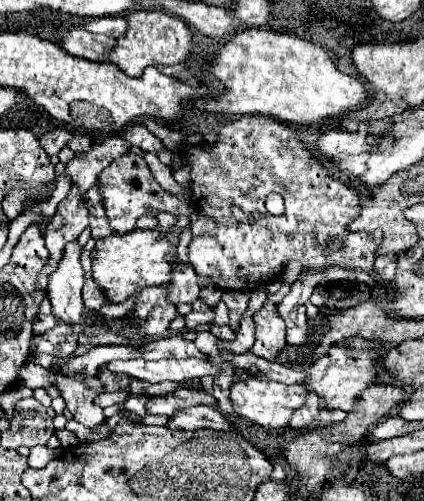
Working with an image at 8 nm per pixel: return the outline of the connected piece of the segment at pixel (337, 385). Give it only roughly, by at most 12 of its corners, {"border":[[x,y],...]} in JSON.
{"border":[[362,337],[334,345],[300,371],[252,353],[232,355],[262,377],[304,383],[328,409],[350,411],[378,383],[376,351]]}

